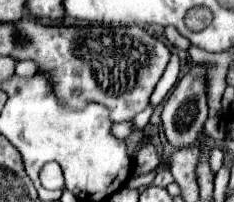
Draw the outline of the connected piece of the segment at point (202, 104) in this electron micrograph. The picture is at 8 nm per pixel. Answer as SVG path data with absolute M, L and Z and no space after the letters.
M191 66L191 72L181 78L181 82L173 88L169 100L165 102L165 108L161 112L161 124L165 138L171 146L185 148L197 142L199 134L203 132L203 124L207 120L207 98L205 98L205 68L203 66Z

